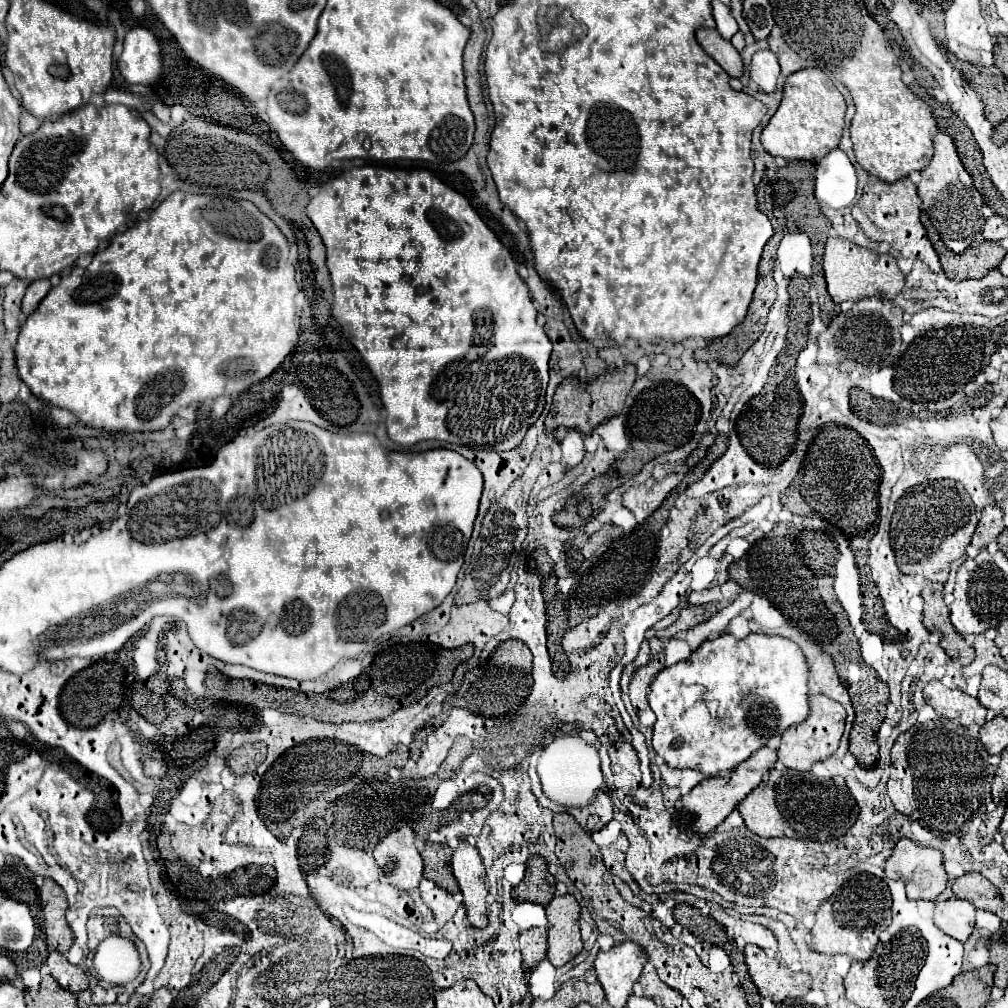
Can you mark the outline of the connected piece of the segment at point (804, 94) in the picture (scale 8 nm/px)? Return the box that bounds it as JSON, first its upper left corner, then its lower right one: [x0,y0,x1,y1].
[762,67,846,161]

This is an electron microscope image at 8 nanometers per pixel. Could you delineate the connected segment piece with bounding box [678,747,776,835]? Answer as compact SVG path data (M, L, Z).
M762 747L754 755L750 755L746 761L742 761L738 765L738 769L732 771L732 777L728 777L728 779L720 779L720 777L704 779L690 793L682 795L680 801L678 801L678 807L682 807L682 811L694 815L694 821L692 821L690 829L698 835L704 835L710 829L718 827L734 811L738 801L742 801L762 781L762 775L766 771L770 771L774 767L774 763L776 763L776 751L772 751L768 747Z

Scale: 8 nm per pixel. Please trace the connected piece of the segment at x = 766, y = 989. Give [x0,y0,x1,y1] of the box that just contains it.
[744,945,812,1003]

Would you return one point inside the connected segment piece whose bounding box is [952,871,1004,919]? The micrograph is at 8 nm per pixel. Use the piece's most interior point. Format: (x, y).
(973, 886)

